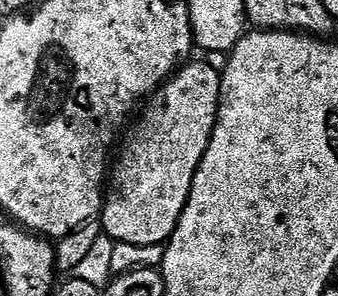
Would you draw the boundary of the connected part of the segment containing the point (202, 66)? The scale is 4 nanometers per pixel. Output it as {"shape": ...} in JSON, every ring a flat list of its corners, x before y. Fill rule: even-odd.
{"shape":[[188,61,146,100,147,108,143,111,143,116,139,120,134,120,133,126,130,128,131,136,127,139,127,144,123,147,123,152,118,155,113,163,113,170,109,175,109,186,105,191,103,201,103,209,101,212,101,231,113,239,115,243,128,243,129,245,163,245,171,238,173,232,177,229,177,225,181,221,181,213,185,209,185,205,189,201,189,193,193,189,193,177,197,177,197,169,201,165,201,161,205,157,205,149,209,149,209,141,213,137,213,129,217,121,217,113,219,112,219,98,221,97,221,81,222,74,213,69,213,65,209,65,206,61]]}

